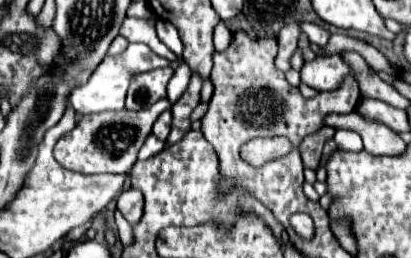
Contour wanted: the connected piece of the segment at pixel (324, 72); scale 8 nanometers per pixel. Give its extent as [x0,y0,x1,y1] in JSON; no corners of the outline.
[301,52,353,90]

